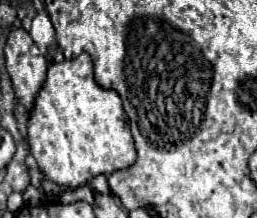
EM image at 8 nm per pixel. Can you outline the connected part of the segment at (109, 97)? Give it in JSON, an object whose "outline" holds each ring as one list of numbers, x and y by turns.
{"outline":[[81,53,79,57,65,63,53,61,49,65,45,85,35,99,33,111,27,121,27,143,43,175,65,189,77,189,81,185,87,185,93,177,101,173,111,175,113,171,127,169,137,161,137,151,127,123,127,115,123,111,121,97,115,89,105,89,95,81,93,61,87,53]]}

